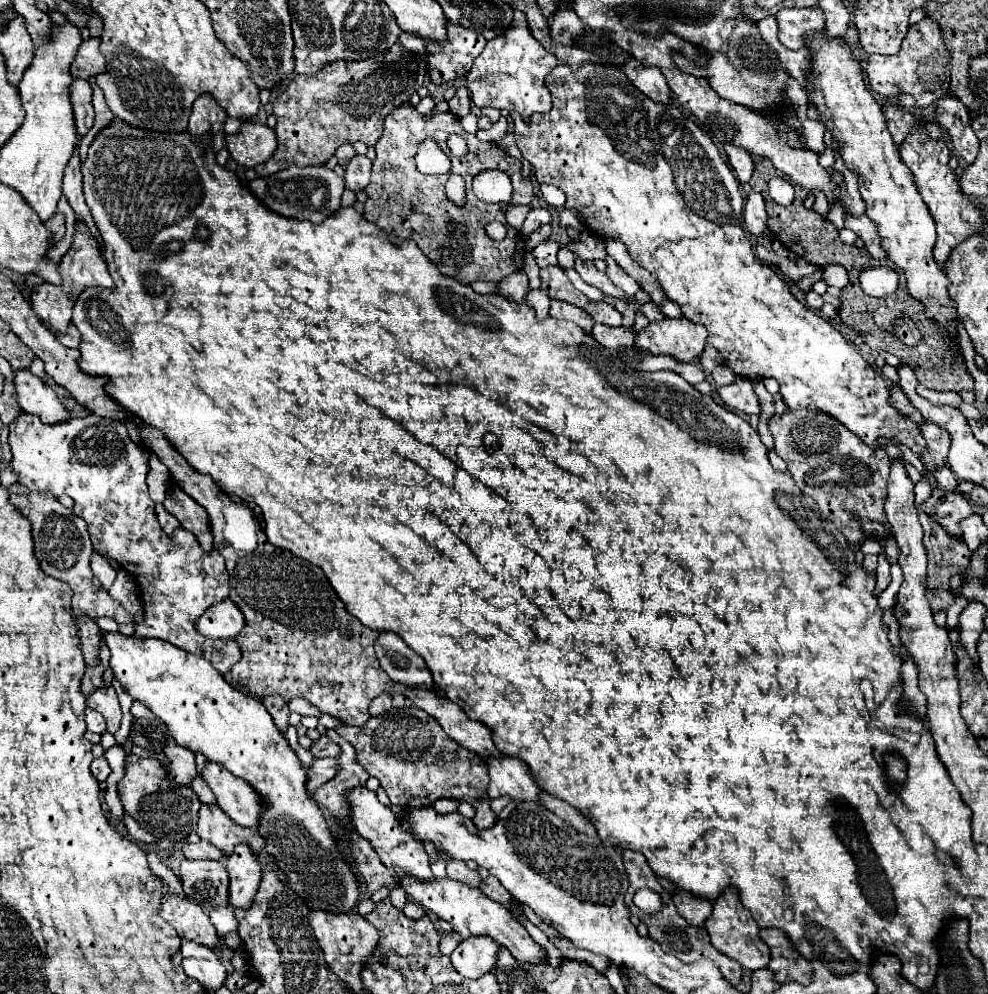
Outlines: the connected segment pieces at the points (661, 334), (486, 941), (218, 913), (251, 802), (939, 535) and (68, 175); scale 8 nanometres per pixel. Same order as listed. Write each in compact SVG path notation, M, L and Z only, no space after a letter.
M664 318L650 322L636 334L636 346L644 352L666 354L678 362L696 362L704 350L708 330L688 318Z
M468 938L452 952L452 964L464 978L480 978L498 962L500 946L492 938Z
M214 908L212 912L210 912L210 922L214 924L214 928L216 928L216 932L220 934L220 936L224 936L226 932L232 932L232 930L236 930L236 926L238 926L238 922L236 922L236 916L234 916L234 912L232 912L232 908Z
M206 762L206 766L200 770L200 776L204 776L206 784L214 792L218 806L234 822L240 826L256 828L262 812L262 802L248 782L228 774L228 770L216 766L216 762Z
M922 478L922 482L916 484L914 492L916 492L916 509L918 510L919 521L924 528L924 546L926 546L926 552L928 552L928 600L930 600L930 606L932 606L934 612L940 610L940 608L948 610L948 606L956 598L952 592L948 592L948 588L960 586L960 582L962 582L960 578L964 576L964 572L968 572L968 566L970 566L970 550L964 542L950 538L936 522L932 522L930 516L926 516L920 510L920 504L925 502L932 493L932 488L926 478Z
M78 150L72 154L66 170L64 170L64 180L62 180L62 194L68 198L68 204L72 206L74 214L76 214L76 222L88 226L90 234L94 238L98 238L100 250L102 250L102 242L96 230L96 224L92 220L92 214L84 202L84 194L82 194L82 172L80 172L80 158L78 158Z

